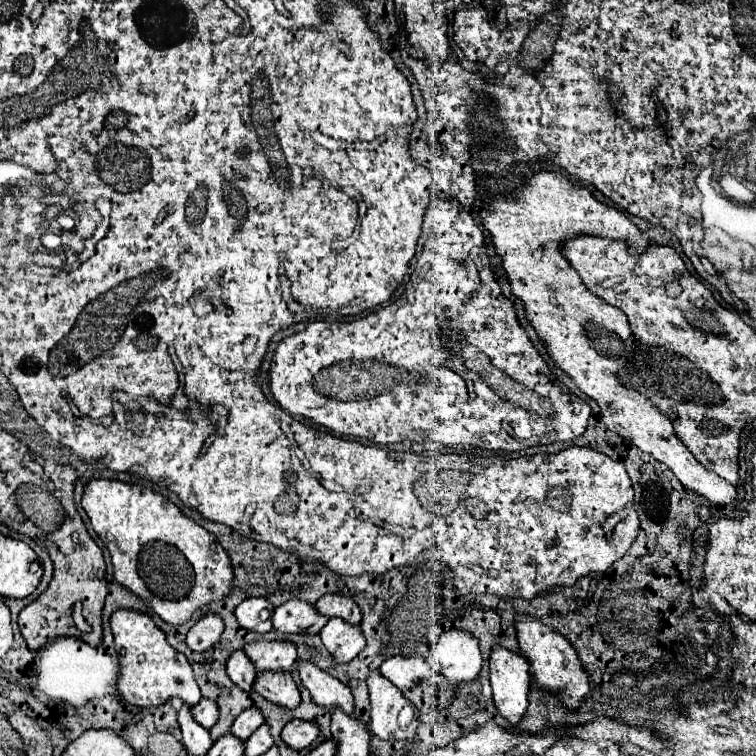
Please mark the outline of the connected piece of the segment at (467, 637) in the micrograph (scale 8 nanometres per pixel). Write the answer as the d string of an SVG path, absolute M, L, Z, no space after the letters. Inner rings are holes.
M445 630L433 650L433 656L439 660L441 672L453 684L453 688L457 688L459 682L469 682L479 676L479 640L469 630Z

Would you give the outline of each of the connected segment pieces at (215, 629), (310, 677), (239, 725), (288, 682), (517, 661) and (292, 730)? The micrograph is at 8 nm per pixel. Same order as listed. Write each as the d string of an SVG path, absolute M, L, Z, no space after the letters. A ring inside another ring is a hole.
M203 614L195 624L193 628L187 632L187 646L191 650L197 650L197 652L203 652L207 648L211 648L219 636L223 632L223 620L219 614Z
M297 658L295 668L299 670L303 686L311 692L311 696L317 704L327 706L329 710L333 706L341 706L343 712L353 714L353 694L343 682L339 682L325 670L313 666L313 662L309 662L309 660Z
M255 706L255 708L243 710L243 712L235 718L235 722L233 722L233 726L231 726L231 732L233 732L237 738L247 740L247 738L251 736L251 732L253 732L255 728L259 728L261 724L263 724L263 712Z
M257 672L253 682L253 690L259 692L273 704L281 704L285 708L295 708L299 704L299 688L291 676L291 672Z
M497 644L491 650L489 668L495 706L501 716L517 724L529 706L529 662L525 656Z
M291 720L285 724L281 738L291 748L305 748L311 746L319 736L319 726L311 720Z

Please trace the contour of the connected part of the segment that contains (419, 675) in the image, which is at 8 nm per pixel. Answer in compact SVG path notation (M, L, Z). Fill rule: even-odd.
M391 656L381 664L381 674L391 680L397 688L407 690L421 680L427 680L431 674L431 666L423 656Z

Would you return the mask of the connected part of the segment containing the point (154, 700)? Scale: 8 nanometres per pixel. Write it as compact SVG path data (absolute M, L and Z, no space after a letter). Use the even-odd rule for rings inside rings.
M115 610L111 614L111 630L115 636L115 648L121 662L121 676L117 690L127 704L133 706L157 706L173 696L179 696L185 704L195 706L201 700L201 690L189 668L185 654L179 654L165 640L165 632L153 622L149 614L139 610Z

